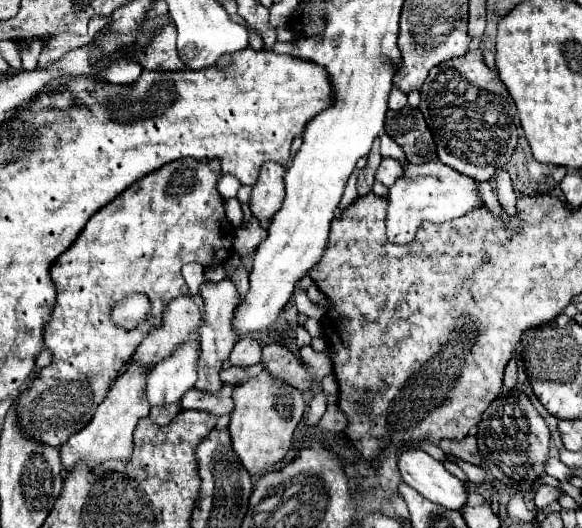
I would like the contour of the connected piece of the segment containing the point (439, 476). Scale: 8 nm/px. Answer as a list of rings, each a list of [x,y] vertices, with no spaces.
[[[405,449],[397,457],[397,469],[401,473],[401,479],[417,489],[425,499],[447,509],[459,511],[463,507],[467,499],[463,483],[445,471],[445,467],[425,451]]]

